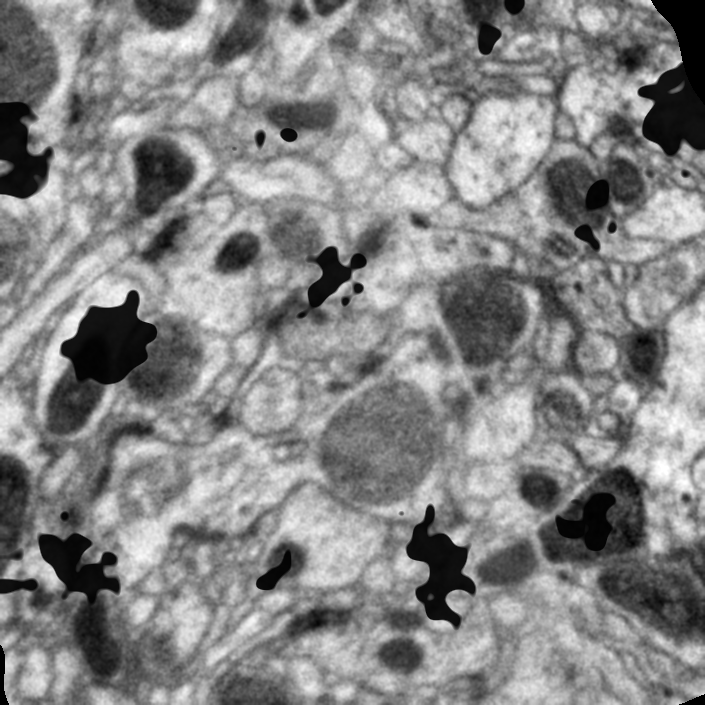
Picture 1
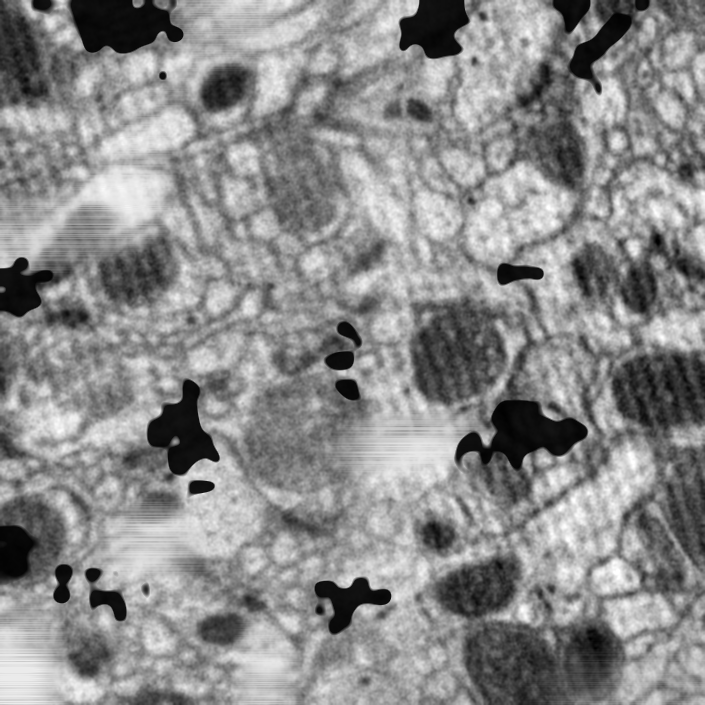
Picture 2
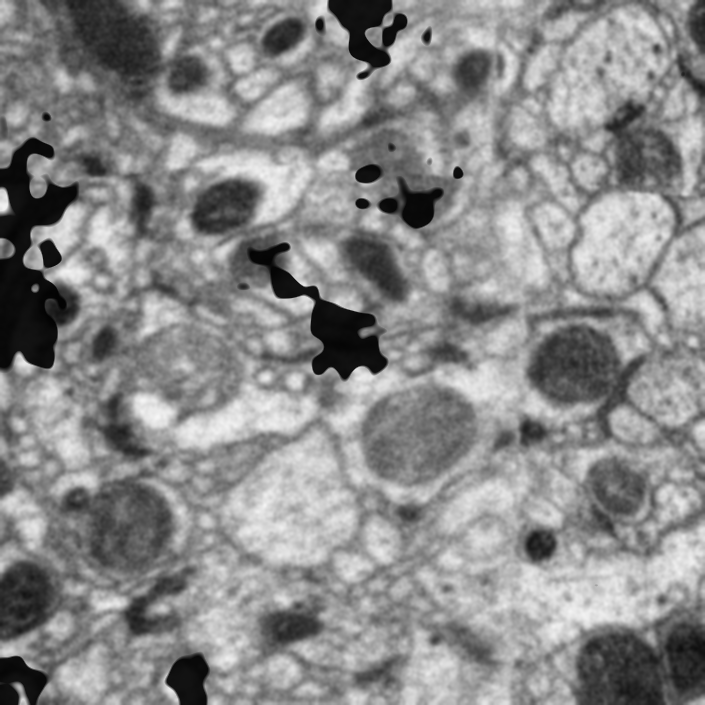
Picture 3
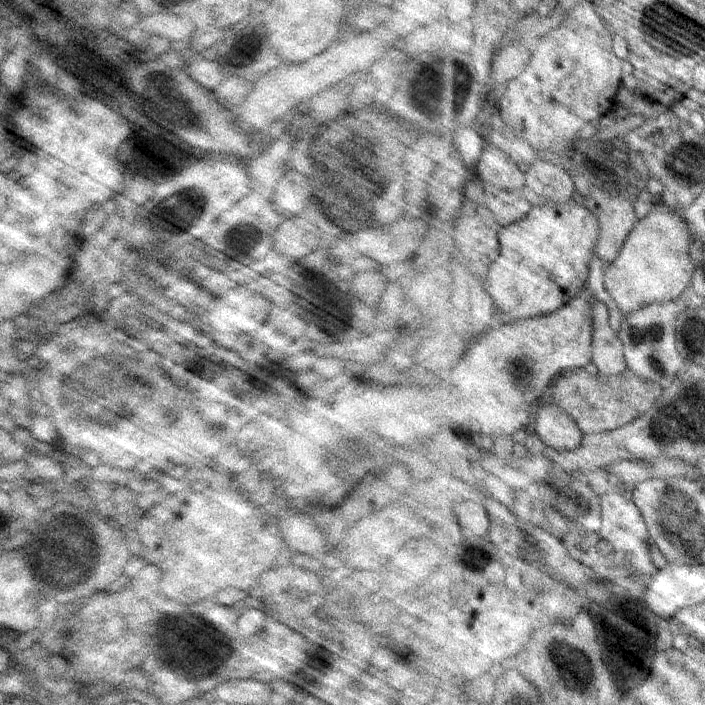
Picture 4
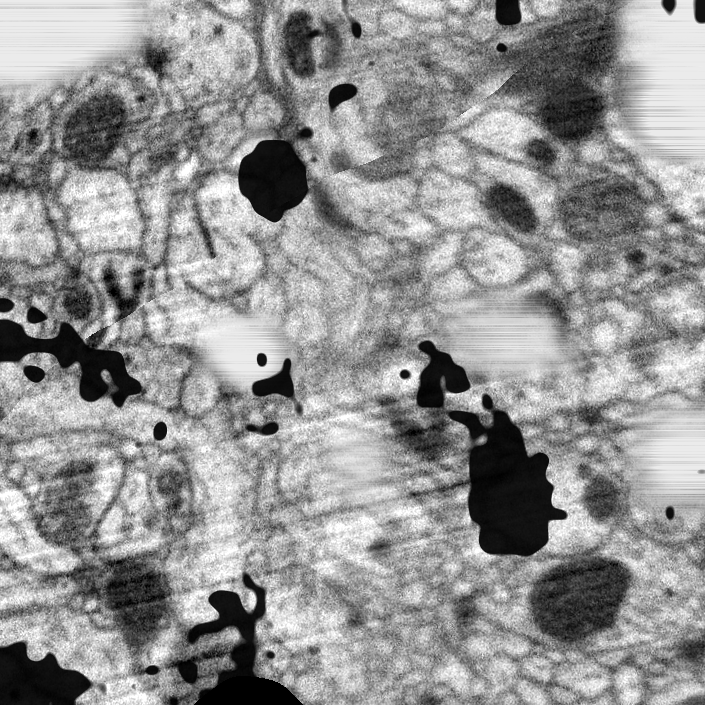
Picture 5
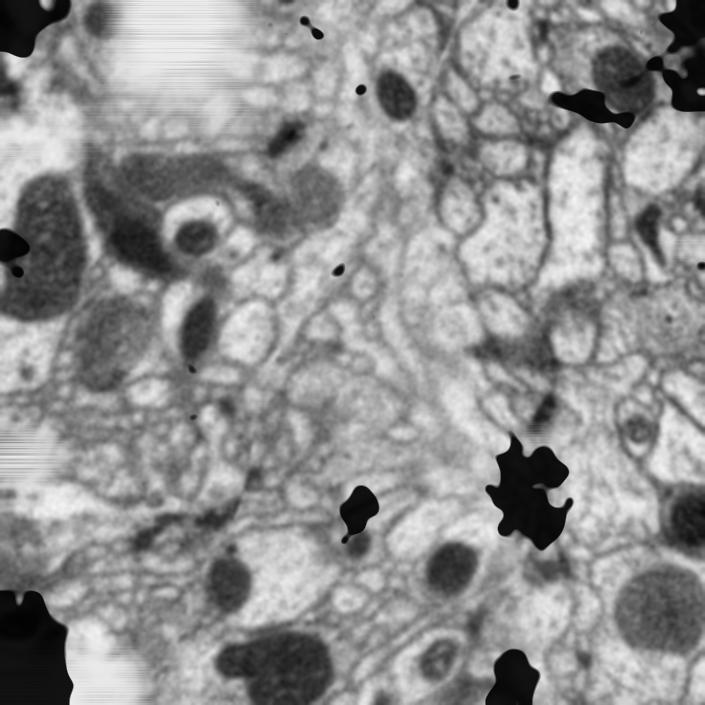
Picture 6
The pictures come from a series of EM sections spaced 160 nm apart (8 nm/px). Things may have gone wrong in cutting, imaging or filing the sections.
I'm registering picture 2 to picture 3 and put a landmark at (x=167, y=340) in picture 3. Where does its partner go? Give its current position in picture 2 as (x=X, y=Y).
(x=56, y=350)

